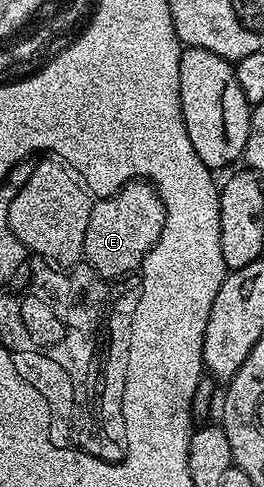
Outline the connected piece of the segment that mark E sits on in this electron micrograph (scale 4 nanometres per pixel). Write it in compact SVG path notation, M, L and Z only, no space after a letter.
M134 173L127 176L121 189L109 196L108 201L91 211L86 225L86 250L90 250L90 258L94 258L94 266L98 270L106 270L106 274L142 274L140 268L148 252L155 248L162 237L162 229L167 222L166 193L158 186L157 176L147 173Z

